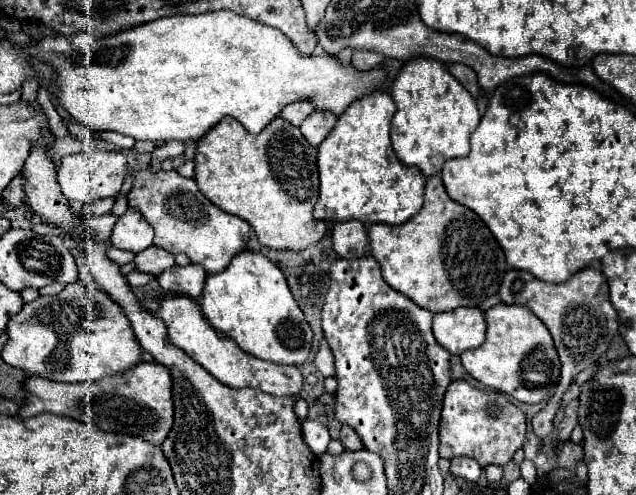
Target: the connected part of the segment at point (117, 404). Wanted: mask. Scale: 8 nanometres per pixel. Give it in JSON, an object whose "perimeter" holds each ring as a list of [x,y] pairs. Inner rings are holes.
{"perimeter":[[[144,361],[122,375],[90,383],[58,383],[42,377],[30,377],[26,383],[30,399],[20,409],[20,417],[28,419],[42,413],[56,413],[96,425],[110,433],[140,435],[148,443],[162,445],[174,421],[174,399],[170,381],[172,377],[168,367]]]}

